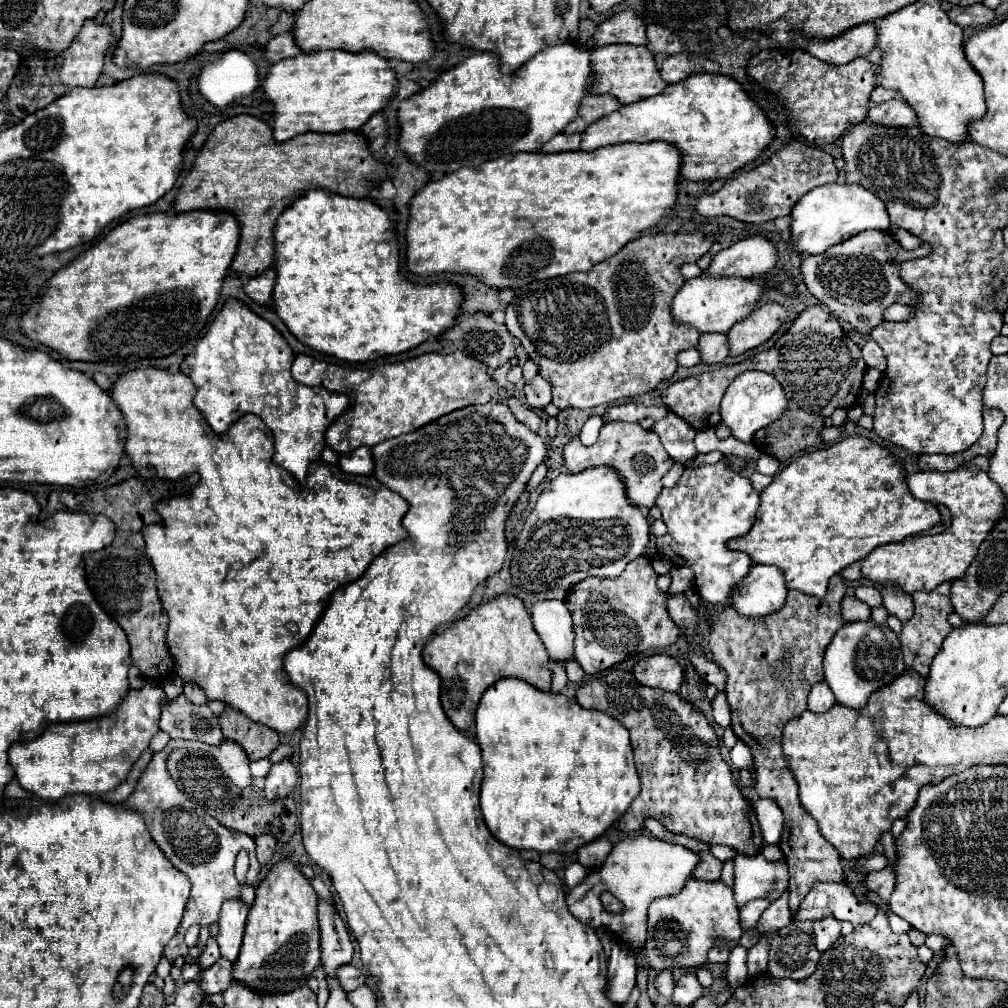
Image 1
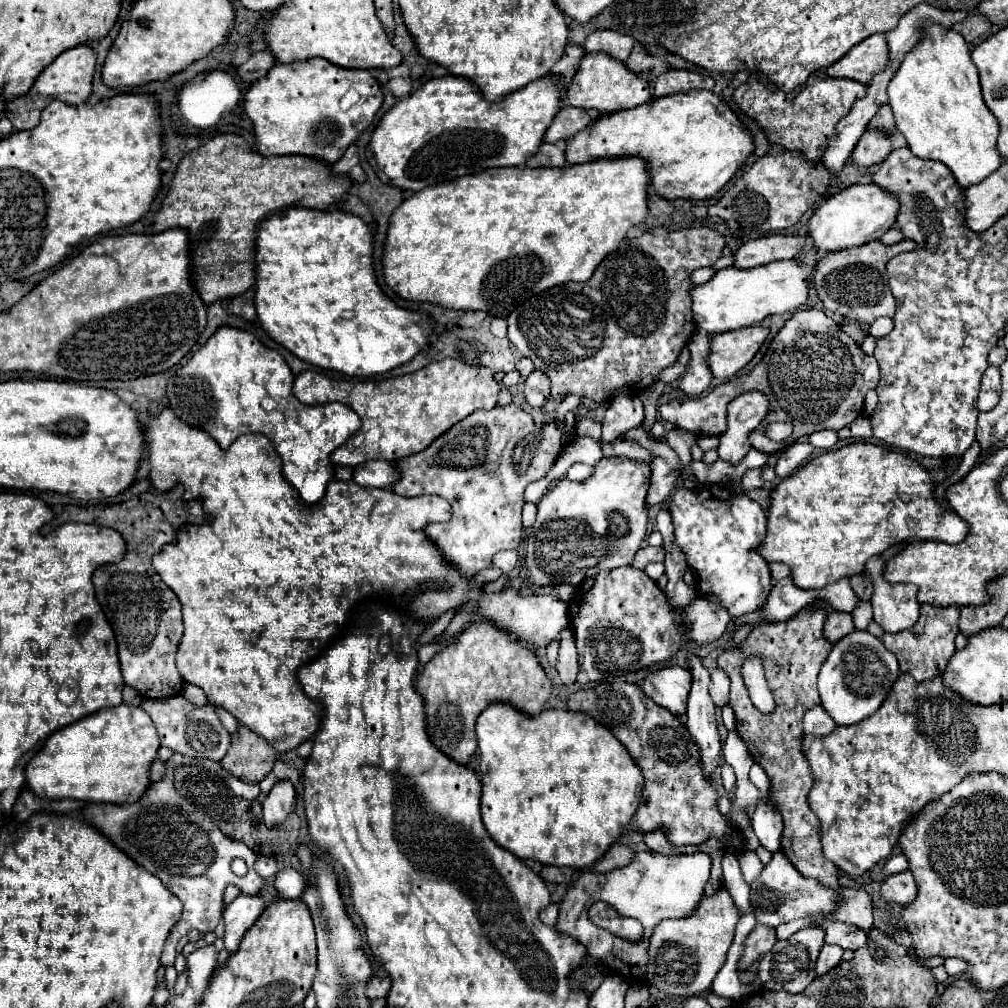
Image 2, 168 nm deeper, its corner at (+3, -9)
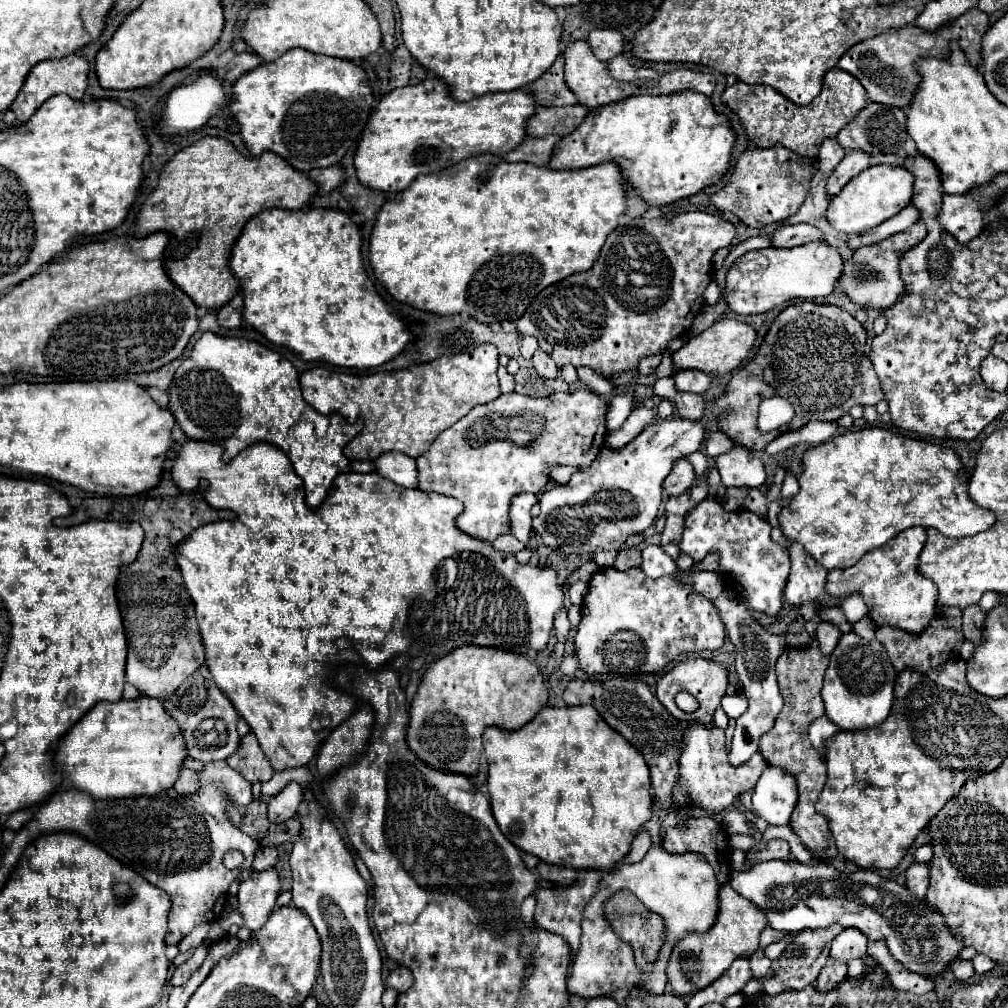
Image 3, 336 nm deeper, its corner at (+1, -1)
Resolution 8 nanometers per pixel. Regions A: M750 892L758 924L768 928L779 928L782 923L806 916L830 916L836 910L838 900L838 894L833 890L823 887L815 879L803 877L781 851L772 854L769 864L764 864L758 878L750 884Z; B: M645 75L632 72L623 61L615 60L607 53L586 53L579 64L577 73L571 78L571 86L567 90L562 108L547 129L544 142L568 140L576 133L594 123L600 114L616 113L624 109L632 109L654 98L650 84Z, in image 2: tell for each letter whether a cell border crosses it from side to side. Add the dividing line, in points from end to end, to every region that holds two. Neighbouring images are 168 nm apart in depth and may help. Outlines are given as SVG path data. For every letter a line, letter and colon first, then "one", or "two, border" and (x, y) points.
A: one
B: two, border (565, 104), (568, 103), (582, 108), (594, 108), (600, 113)

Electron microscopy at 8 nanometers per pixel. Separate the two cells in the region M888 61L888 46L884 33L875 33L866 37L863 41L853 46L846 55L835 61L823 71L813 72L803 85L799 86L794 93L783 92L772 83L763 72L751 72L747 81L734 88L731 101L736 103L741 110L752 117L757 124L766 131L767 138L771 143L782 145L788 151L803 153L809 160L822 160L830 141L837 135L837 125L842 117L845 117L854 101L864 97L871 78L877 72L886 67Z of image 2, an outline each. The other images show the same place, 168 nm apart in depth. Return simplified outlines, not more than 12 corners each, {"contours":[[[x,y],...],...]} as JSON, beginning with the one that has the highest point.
{"contours":[[[875,33],[823,69],[868,85],[886,67],[884,33]],[[751,72],[731,101],[771,143],[822,160],[868,85],[813,72],[794,93]]]}

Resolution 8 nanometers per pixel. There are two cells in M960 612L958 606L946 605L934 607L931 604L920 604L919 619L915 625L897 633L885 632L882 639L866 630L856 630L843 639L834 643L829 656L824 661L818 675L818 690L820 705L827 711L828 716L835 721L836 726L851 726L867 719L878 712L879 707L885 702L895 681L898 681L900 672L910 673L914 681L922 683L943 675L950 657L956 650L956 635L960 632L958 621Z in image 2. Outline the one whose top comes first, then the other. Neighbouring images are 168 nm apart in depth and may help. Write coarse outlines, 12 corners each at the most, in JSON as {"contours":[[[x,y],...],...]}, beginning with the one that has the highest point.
{"contours":[[[920,604],[915,625],[885,632],[900,672],[943,675],[960,632],[958,606]],[[856,630],[818,675],[836,726],[878,712],[900,674],[882,639]]]}

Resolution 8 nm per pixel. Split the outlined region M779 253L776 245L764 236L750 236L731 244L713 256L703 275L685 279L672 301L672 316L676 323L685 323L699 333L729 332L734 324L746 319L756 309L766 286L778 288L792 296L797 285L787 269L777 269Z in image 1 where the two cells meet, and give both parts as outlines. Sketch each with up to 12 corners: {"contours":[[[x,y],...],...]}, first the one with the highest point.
{"contours":[[[755,235],[718,252],[703,275],[763,278],[776,245]],[[787,269],[763,278],[685,279],[676,323],[729,332],[756,309],[766,286],[792,296]]]}

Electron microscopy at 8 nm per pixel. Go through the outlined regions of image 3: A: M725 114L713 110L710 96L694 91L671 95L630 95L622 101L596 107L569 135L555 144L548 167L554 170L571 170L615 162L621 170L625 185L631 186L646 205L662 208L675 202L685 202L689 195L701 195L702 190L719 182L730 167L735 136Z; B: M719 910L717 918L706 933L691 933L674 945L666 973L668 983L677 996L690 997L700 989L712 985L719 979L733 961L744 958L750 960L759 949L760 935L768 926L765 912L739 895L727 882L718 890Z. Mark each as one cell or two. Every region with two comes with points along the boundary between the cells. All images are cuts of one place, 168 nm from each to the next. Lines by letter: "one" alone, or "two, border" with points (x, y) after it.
A: one
B: one

